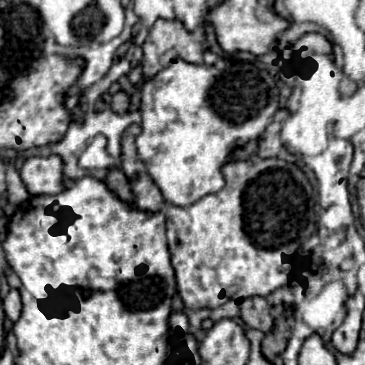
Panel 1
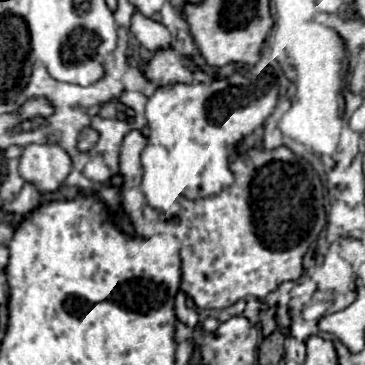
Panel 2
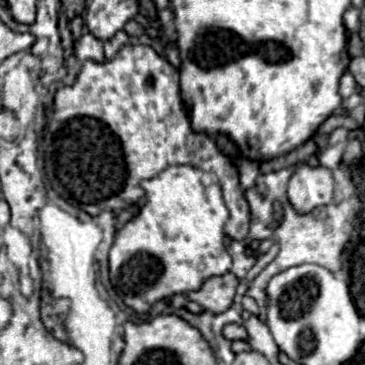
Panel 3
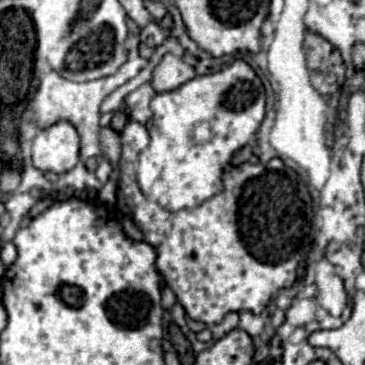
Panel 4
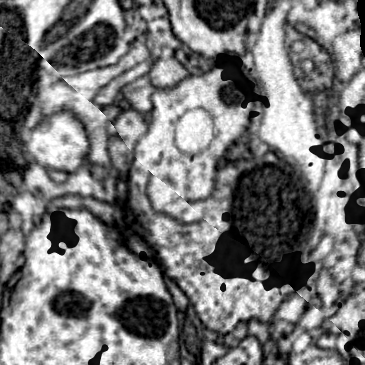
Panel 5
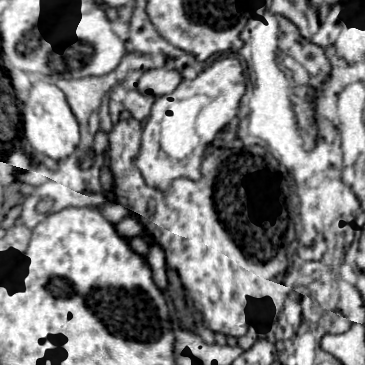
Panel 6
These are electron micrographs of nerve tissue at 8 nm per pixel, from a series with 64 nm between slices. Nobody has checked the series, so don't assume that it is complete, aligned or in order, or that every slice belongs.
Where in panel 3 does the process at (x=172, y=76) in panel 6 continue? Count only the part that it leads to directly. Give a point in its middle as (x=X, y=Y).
(x=215, y=295)

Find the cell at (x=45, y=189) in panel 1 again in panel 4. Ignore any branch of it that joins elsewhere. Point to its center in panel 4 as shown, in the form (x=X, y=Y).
(x=57, y=150)

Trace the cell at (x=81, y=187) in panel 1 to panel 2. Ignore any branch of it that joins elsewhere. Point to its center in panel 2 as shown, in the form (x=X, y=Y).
(x=97, y=332)

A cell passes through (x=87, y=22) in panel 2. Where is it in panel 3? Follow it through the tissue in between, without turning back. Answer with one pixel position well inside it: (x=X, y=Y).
(x=311, y=317)

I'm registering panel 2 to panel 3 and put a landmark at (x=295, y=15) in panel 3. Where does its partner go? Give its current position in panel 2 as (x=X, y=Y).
(x=47, y=339)

